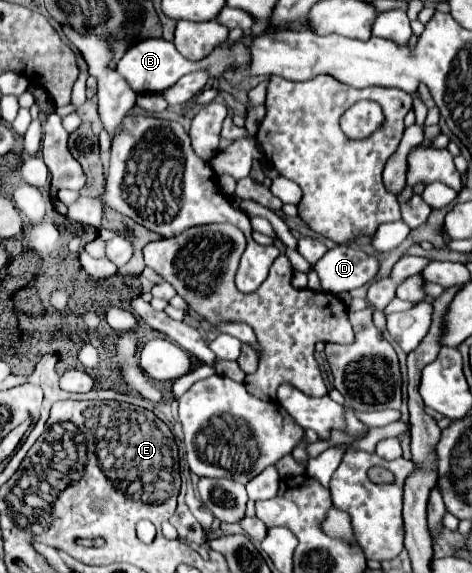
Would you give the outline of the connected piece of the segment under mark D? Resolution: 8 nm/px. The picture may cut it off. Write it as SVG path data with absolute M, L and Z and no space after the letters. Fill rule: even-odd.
M336 245L316 265L322 289L328 293L342 293L366 283L372 283L378 273L378 259L352 245Z

